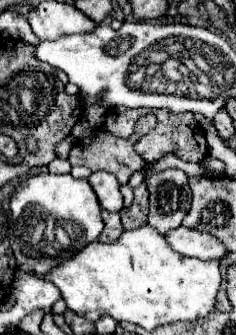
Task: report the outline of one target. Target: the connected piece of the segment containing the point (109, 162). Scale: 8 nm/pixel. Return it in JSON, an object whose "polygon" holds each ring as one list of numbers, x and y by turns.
{"polygon":[[146,114,142,118,138,118,136,126,134,126,134,132,130,138,116,138,112,136,110,132,104,132,104,130,98,130,94,138,84,138,78,141,70,151,68,161,72,166,85,166,90,168,92,172,96,170,106,170,106,172,112,172,120,184,126,184,128,178,140,170,144,166,144,160,134,152,132,144,142,136,142,134,147,134,150,130,154,129,156,126,156,116,154,114]]}

